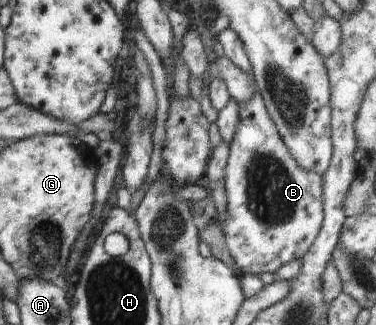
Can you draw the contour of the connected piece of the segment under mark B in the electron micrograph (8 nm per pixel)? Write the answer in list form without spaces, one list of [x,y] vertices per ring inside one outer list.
[[[257,90],[244,103],[238,103],[238,113],[240,117],[234,141],[229,146],[230,153],[224,175],[228,198],[228,219],[222,224],[225,243],[239,274],[275,273],[282,265],[301,260],[316,240],[323,221],[323,179],[315,172],[298,166],[282,142]]]

